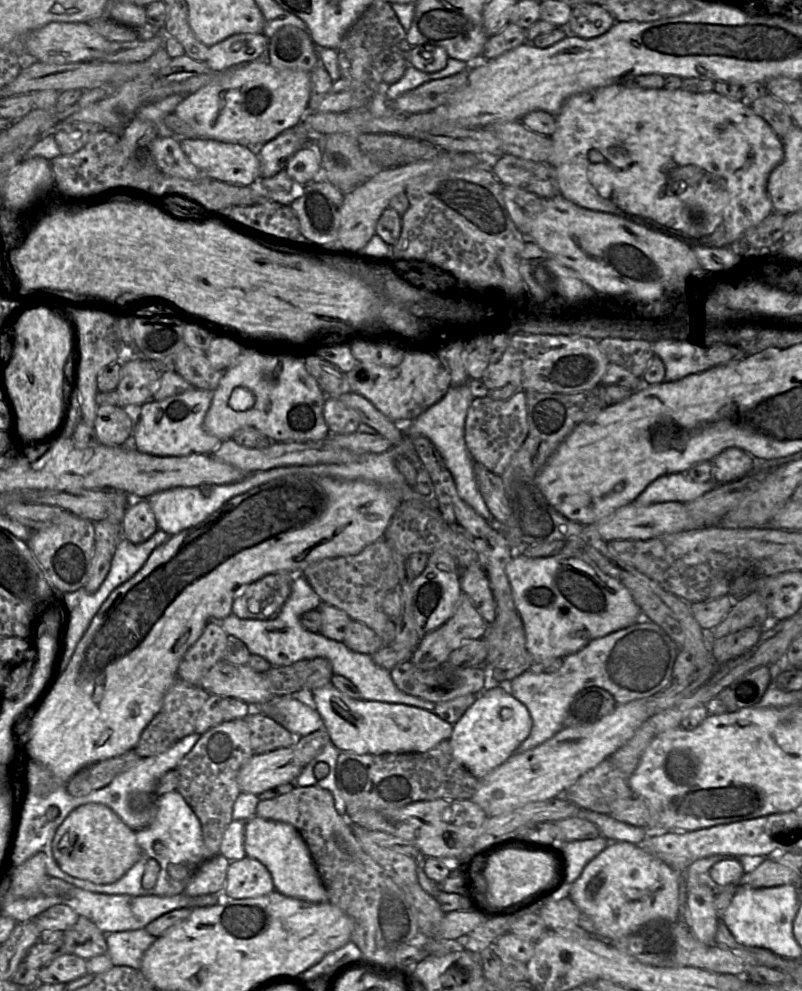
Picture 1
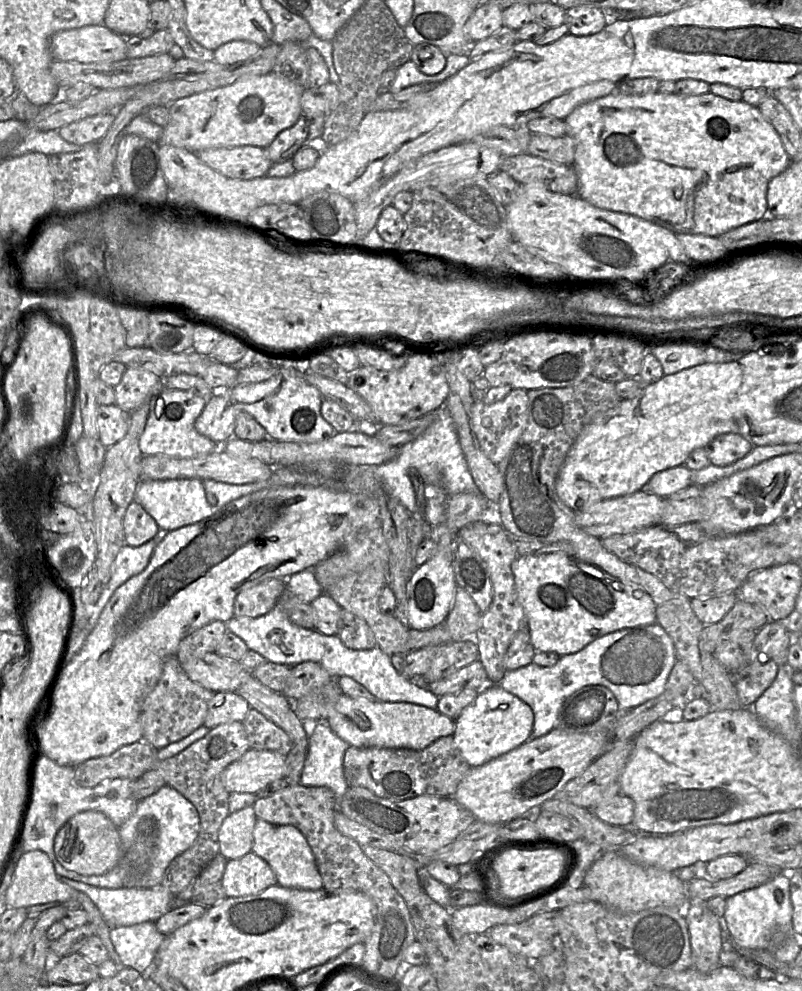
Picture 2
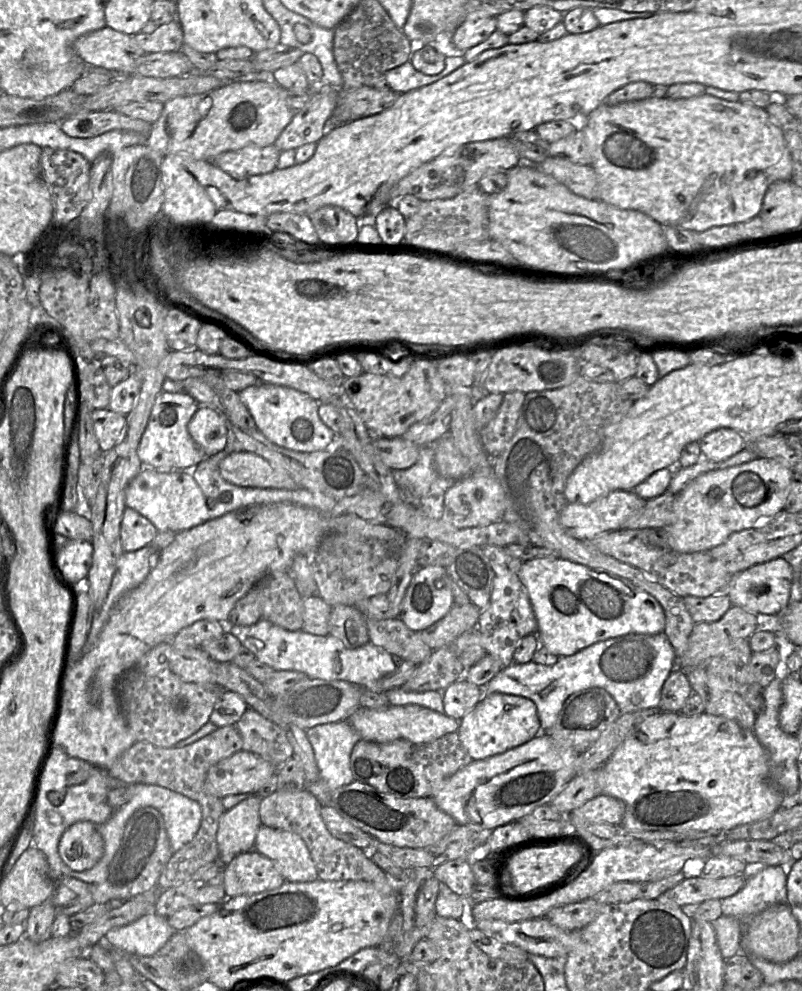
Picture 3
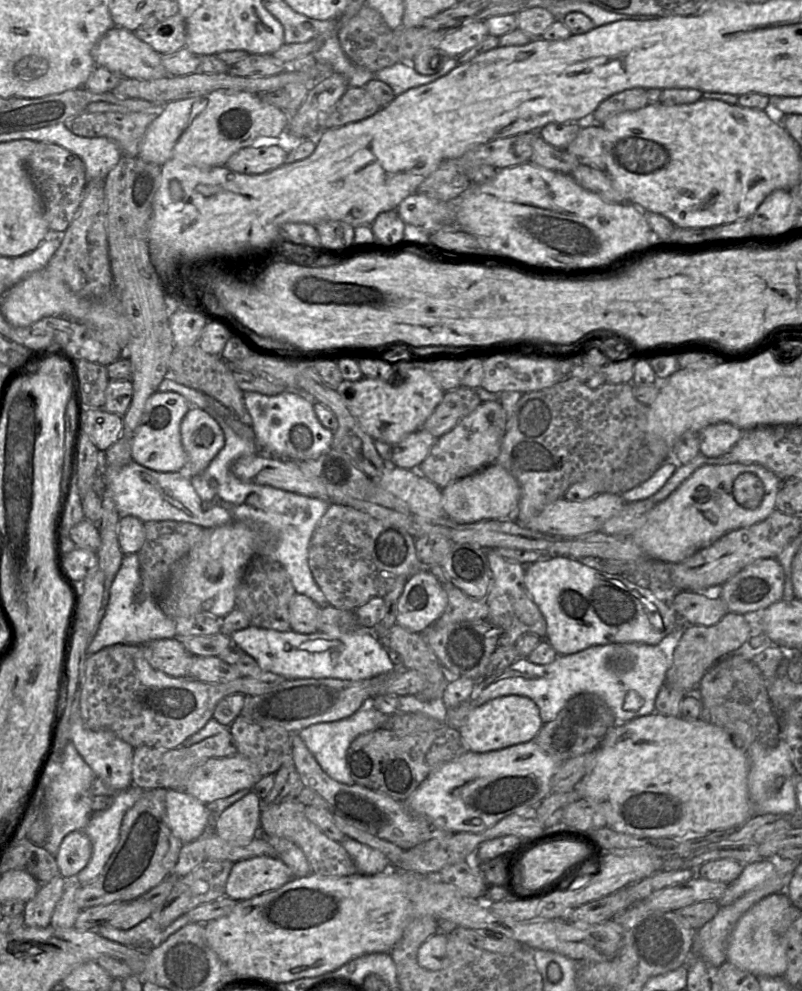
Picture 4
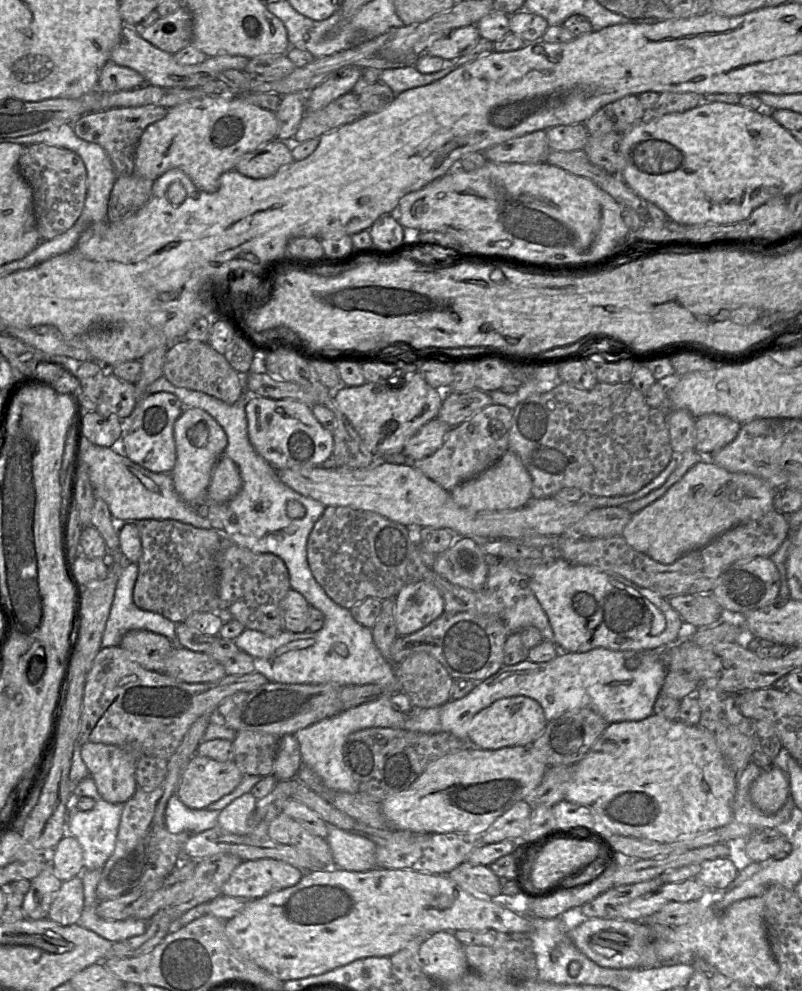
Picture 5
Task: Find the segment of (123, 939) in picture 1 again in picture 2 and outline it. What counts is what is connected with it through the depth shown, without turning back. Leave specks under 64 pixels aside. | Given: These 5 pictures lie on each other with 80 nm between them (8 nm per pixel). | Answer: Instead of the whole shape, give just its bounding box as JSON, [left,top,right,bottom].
[109,921,166,974]

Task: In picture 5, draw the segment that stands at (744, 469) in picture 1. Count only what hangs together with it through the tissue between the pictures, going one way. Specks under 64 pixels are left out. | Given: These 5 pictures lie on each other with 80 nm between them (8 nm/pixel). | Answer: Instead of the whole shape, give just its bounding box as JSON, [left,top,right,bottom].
[695,414,741,454]

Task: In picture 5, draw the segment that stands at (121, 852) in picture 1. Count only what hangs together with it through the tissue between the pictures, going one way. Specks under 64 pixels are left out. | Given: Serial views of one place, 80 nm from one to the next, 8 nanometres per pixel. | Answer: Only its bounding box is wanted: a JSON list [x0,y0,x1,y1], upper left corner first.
[49,833,84,882]

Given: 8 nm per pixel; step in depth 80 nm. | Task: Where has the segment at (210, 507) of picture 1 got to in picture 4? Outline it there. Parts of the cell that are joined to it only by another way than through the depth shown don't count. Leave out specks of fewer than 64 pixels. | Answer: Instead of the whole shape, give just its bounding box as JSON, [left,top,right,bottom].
[107,461,236,528]

